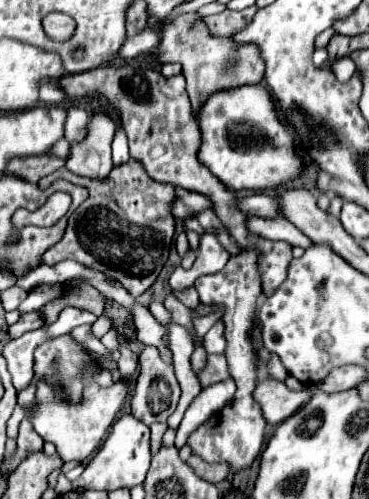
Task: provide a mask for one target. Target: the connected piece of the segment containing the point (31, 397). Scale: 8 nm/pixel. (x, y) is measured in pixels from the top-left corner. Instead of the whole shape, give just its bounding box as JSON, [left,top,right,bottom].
[17,379,35,407]

